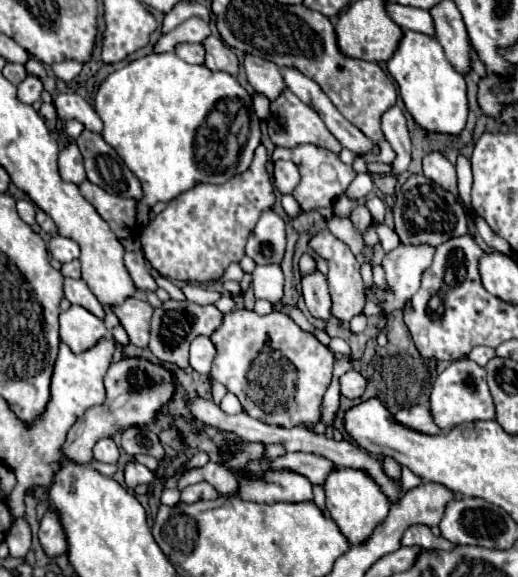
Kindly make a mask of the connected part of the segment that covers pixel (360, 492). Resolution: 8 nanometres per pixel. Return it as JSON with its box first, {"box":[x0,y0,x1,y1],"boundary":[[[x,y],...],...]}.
{"box":[324,468,390,546],"boundary":[[[352,468],[332,470],[332,474],[328,474],[324,482],[324,490],[326,490],[326,508],[330,512],[330,518],[336,522],[336,526],[352,546],[366,542],[372,536],[374,528],[382,524],[388,516],[390,510],[388,498],[384,498],[382,490],[376,486],[376,482],[372,482],[372,478],[368,478],[364,470],[352,470]]]}

